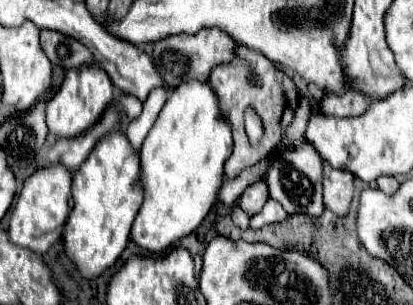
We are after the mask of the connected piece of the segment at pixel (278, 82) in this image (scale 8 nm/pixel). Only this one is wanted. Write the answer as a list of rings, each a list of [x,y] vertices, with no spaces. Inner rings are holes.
[[[238,49],[230,63],[218,65],[212,69],[208,81],[210,81],[210,87],[216,91],[216,95],[220,99],[220,109],[226,115],[226,119],[234,131],[234,151],[232,151],[232,157],[226,161],[226,177],[232,177],[232,175],[236,177],[236,175],[240,175],[242,169],[246,169],[248,165],[254,163],[254,153],[262,155],[266,149],[276,145],[280,133],[286,129],[282,115],[288,107],[288,91],[286,91],[288,77],[278,65],[274,65],[262,53],[254,53],[250,49]],[[248,107],[256,107],[256,111],[260,113],[264,127],[266,127],[266,139],[260,145],[260,149],[252,149],[248,143],[248,137],[244,133],[244,111]]]

